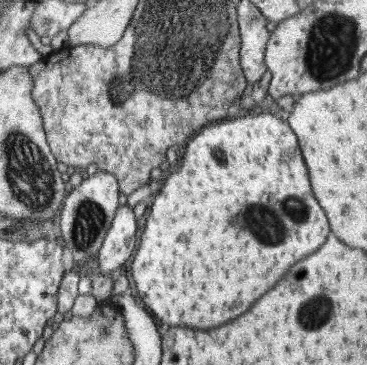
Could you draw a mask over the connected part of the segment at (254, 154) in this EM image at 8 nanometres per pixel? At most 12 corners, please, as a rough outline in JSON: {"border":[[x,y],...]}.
{"border":[[279,115],[203,126],[134,254],[164,324],[244,314],[330,234]]}

